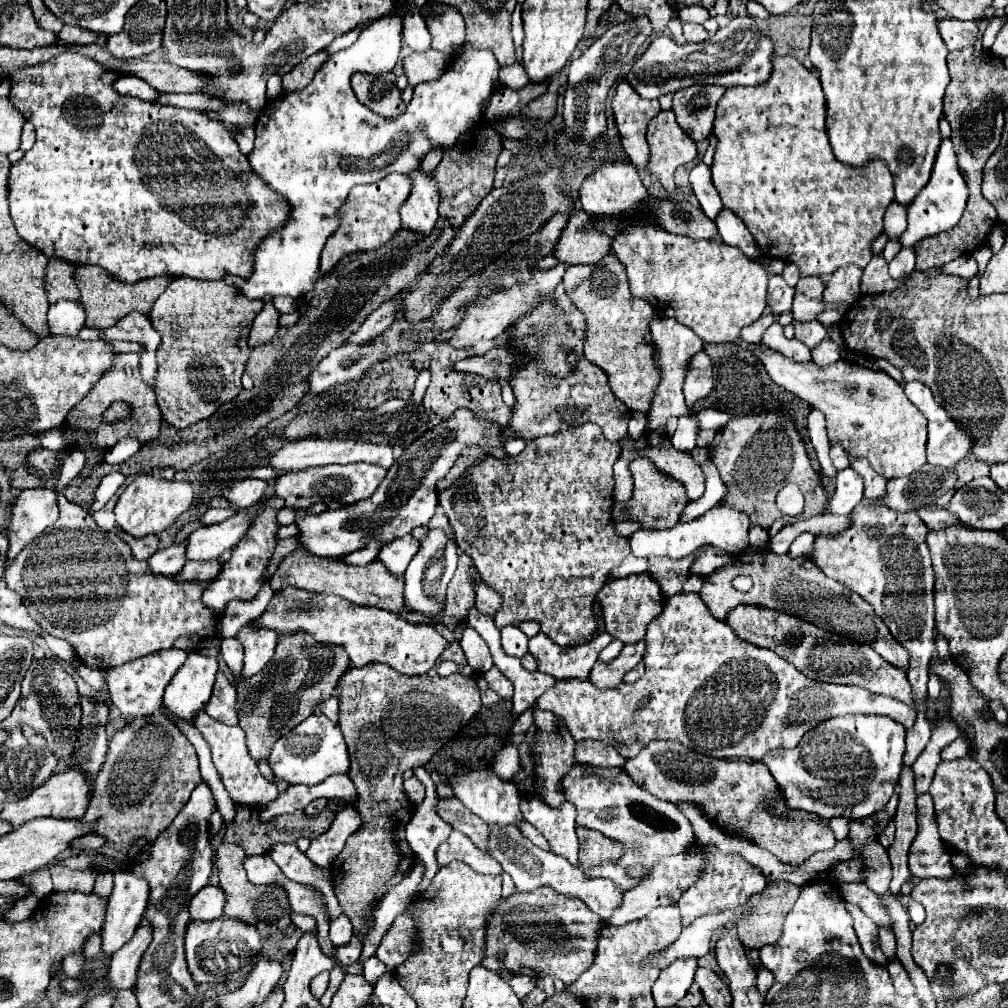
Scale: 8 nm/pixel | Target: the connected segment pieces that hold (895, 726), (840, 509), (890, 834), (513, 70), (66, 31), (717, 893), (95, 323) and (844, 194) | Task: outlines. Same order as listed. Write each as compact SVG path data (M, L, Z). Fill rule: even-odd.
M835 716L803 736L793 750L771 750L763 758L773 778L783 788L791 808L815 812L825 820L835 816L863 820L893 796L905 756L905 728L887 716ZM841 758L861 758L861 764L843 766ZM839 764L837 768L829 768ZM863 772L863 774L861 774Z
M853 468L837 470L837 484L829 502L829 514L849 514L863 500L863 480Z
M891 818L891 820L887 822L887 828L881 830L881 834L879 834L879 842L881 842L885 848L889 848L891 842L893 842L893 838L895 838L895 820Z
M515 62L513 66L501 68L499 76L501 76L499 78L501 84L507 86L507 88L511 88L511 90L519 90L519 88L523 88L523 86L529 84L529 78L527 78L527 74L525 74L525 70L523 70L523 66L519 62Z
M63 26L63 30L57 34L61 44L93 44L97 42L99 34L97 32L91 32L91 30L85 30L85 28L77 28L77 26Z
M715 848L703 850L703 854L707 856L707 862L709 862L707 872L703 874L703 880L699 880L695 888L689 888L677 902L683 914L685 926L689 926L695 918L703 914L711 914L719 908L733 908L741 904L741 900L749 900L755 892L761 892L767 886L767 880L761 876L761 872L749 866L741 856L723 856Z
M77 266L75 268L75 278L79 280L81 306L87 312L87 326L91 326L91 328L113 326L129 310L135 310L139 314L149 316L153 302L161 296L163 286L167 286L167 280L163 276L139 280L135 284L127 284L127 282L121 282L121 280L113 278L111 274L107 274L107 270L103 270L101 266Z
M773 56L773 74L767 82L751 88L727 88L717 104L713 132L719 140L711 166L713 184L723 204L743 216L765 258L797 264L801 276L825 276L847 264L859 268L869 264L871 244L883 232L883 214L893 202L893 174L877 158L859 168L835 158L825 132L821 80L811 70L795 58Z

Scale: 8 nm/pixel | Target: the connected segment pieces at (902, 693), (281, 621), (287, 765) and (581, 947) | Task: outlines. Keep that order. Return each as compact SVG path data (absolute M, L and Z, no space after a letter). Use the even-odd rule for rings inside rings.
M739 606L727 616L729 626L751 644L757 644L759 648L769 648L781 658L789 660L797 670L801 670L805 676L817 682L833 682L833 684L847 684L847 686L861 686L873 694L891 696L907 706L915 706L917 698L911 688L911 682L907 680L905 672L883 660L871 646L857 644L857 642L833 642L833 632L817 628L811 622L805 622L797 616L779 612L779 610L767 610L767 608L755 608L755 606Z
M291 586L277 592L267 610L255 622L259 626L275 628L279 634L307 630L317 642L341 644L355 668L363 668L369 662L381 662L411 676L431 670L447 644L447 640L427 624L409 624L393 612L375 606L355 606L337 596L315 594Z
M311 714L307 720L303 720L299 726L295 726L291 732L287 732L285 738L279 738L271 754L267 756L267 764L273 770L273 776L277 782L287 782L287 784L319 784L327 776L333 774L347 774L349 770L349 754L347 746L343 740L341 730L331 724L325 716L315 716Z
M539 888L539 892L515 892L509 900L501 900L487 922L487 948L483 966L501 974L503 968L511 974L525 974L529 978L561 978L565 984L575 982L585 970L591 968L597 956L597 940L603 928L603 920L595 916L579 900L567 900L551 888ZM517 898L541 898L535 906L517 906ZM497 954L503 954L499 962Z

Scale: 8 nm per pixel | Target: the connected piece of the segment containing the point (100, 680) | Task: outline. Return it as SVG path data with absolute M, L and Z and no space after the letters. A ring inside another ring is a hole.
M81 664L77 672L79 672L79 676L81 676L89 686L93 686L95 690L105 690L105 688L107 688L107 680L105 680L105 676L103 676L103 670L85 668L85 666Z

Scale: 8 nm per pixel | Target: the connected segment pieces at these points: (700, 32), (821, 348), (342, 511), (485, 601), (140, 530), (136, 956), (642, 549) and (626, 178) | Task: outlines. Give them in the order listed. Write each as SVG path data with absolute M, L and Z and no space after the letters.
M683 24L683 36L687 42L703 42L709 38L707 30L701 24Z
M825 338L817 348L811 350L811 354L813 354L813 362L815 362L817 366L829 366L829 364L833 364L835 360L841 358L839 344L833 342L831 338Z
M459 408L447 420L441 420L439 426L433 426L423 436L413 440L413 444L409 444L403 456L387 470L387 476L373 496L335 510L325 510L315 516L297 516L301 546L321 558L337 558L365 548L371 540L387 544L399 536L405 536L415 526L427 524L433 518L437 508L435 484L445 478L465 448L481 446L487 450L501 450L509 438L511 434L505 434L505 430L491 418L479 418L469 408Z
M477 568L471 570L471 586L475 590L477 610L487 614L487 616L495 616L497 610L499 610L499 604L501 604L501 596L493 588L487 588L487 584L481 578L481 574L477 572Z
M139 476L123 490L113 512L123 532L131 534L133 538L143 538L147 534L161 534L163 530L167 530L191 506L191 502L193 502L193 490L189 482Z
M145 918L141 920L135 936L111 956L107 980L113 988L133 988L135 986L143 952L147 950L151 940L153 940L151 922Z
M721 506L721 508L713 508L713 510L705 512L703 516L695 518L691 522L677 524L667 530L637 530L635 534L629 536L631 552L639 558L647 558L651 554L669 556L669 558L683 558L705 544L711 544L715 548L723 548L733 554L743 552L749 546L749 518L747 518L747 514L743 514L741 510L735 510L735 508Z
M603 164L593 176L589 176L581 190L581 206L589 214L603 214L603 216L617 216L617 214L629 214L639 210L639 202L647 198L647 190L641 184L641 178L637 174L635 166L629 164Z

